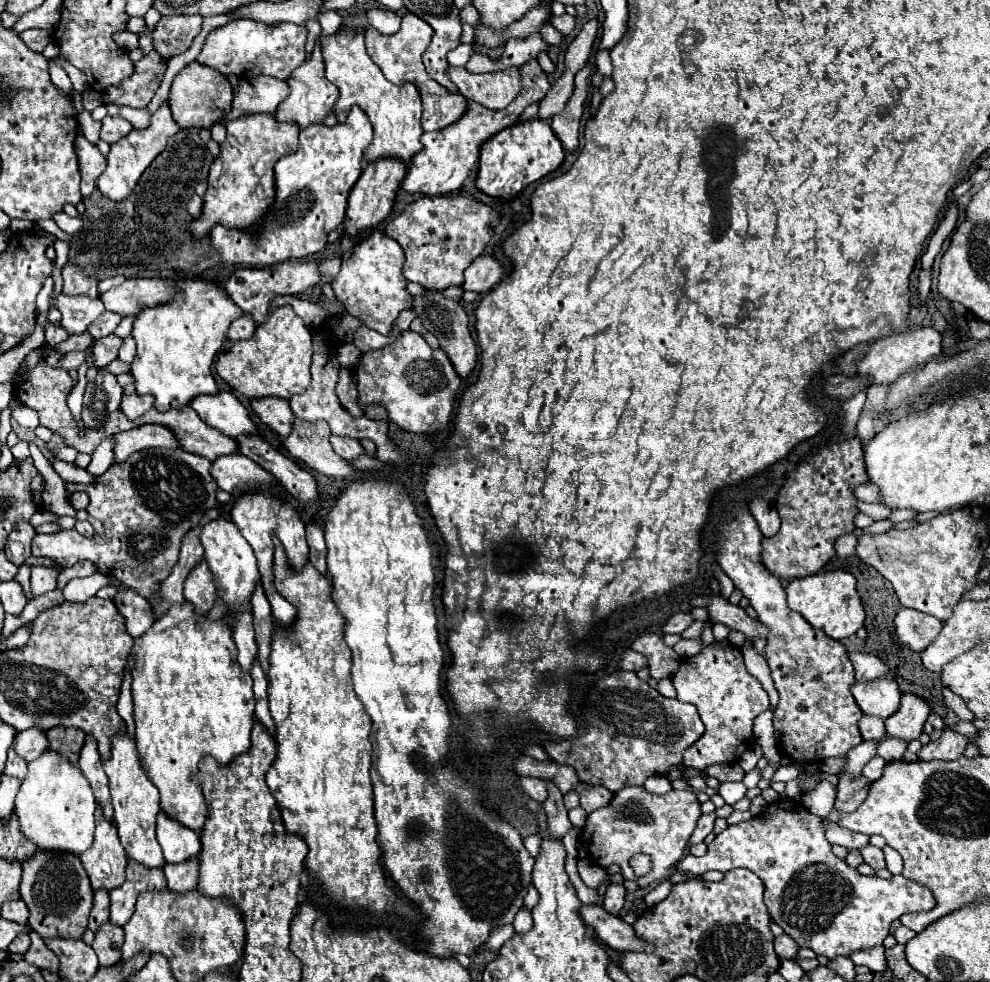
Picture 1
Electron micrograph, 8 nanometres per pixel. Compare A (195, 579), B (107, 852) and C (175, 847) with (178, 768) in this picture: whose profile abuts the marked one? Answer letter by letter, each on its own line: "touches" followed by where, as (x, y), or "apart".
A: touches (194, 609)
B: apart
C: touches (179, 823)

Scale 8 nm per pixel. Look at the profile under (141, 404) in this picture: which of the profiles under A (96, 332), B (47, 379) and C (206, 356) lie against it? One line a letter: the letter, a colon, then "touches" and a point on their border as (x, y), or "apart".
A: apart
B: touches (126, 417)
C: touches (147, 393)

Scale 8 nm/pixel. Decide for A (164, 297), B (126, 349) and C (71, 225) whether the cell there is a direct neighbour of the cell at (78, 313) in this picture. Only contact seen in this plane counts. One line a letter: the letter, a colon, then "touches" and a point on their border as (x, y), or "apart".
A: touches (102, 304)
B: apart
C: apart

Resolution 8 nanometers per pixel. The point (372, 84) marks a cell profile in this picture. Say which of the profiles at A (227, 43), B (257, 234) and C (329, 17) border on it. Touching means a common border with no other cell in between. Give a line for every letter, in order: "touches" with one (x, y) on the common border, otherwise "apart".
A: touches (306, 39)
B: touches (370, 124)
C: touches (321, 29)

